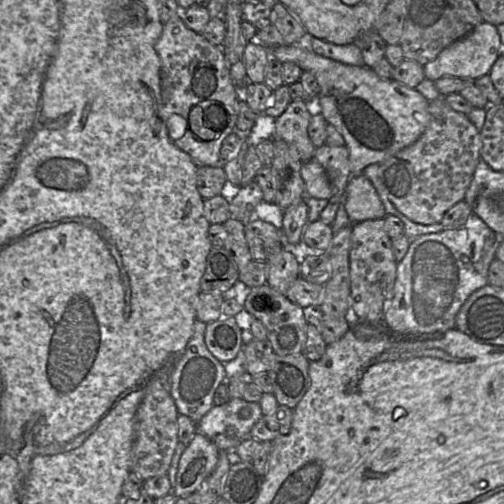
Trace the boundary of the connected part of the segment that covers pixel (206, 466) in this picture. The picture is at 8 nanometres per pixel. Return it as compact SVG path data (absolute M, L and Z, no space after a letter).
M196 433L183 452L172 493L187 497L203 487L219 460L219 449L207 437Z

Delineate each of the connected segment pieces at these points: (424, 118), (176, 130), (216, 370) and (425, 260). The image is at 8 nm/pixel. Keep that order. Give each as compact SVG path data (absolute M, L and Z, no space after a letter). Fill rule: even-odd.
M258 41L247 43L244 63L248 82L264 83L265 67L270 57L281 63L293 62L315 76L319 92L311 104L343 136L349 151L352 176L363 174L368 165L381 163L413 144L428 124L429 101L415 88L409 88L393 78L381 78L367 66L343 64L293 45L266 47Z
M181 15L172 16L163 24L162 34L155 45L161 60L160 118L175 145L187 153L197 167L221 163L223 141L236 131L238 101L242 96L230 76L225 55L220 47L211 44L200 33L190 30ZM221 104L229 114L229 123L221 135L212 141L202 141L189 128L188 116L192 107Z
M196 319L194 332L188 341L186 350L176 365L172 375L170 394L175 402L178 413L199 422L214 405L214 394L218 386L227 382L225 365L208 350L205 344L207 323Z
M473 213L468 217L464 227L461 229L442 230L437 233L425 234L417 237L416 239L411 239L406 255L399 263L397 263L393 297L385 310L383 316L384 324L388 326L390 330L398 333L434 333L437 331L446 331L455 328L455 318L461 306L473 292L488 284L489 266L493 259L496 258L495 253L502 240L503 239L500 234L491 230L481 218Z

